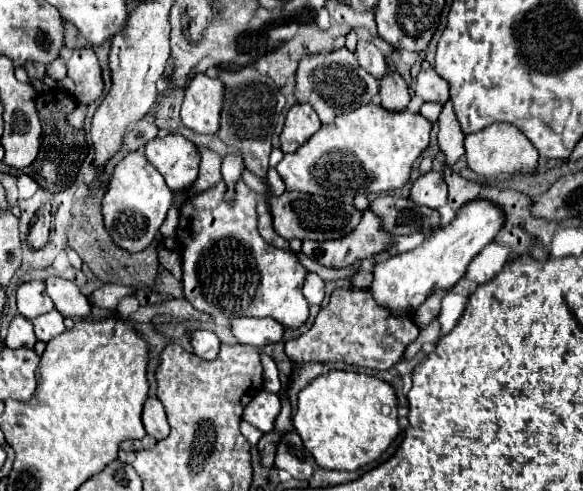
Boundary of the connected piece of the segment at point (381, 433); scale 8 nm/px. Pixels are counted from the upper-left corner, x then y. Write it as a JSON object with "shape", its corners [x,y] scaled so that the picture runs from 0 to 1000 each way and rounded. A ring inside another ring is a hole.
{"shape":[[[564,754],[533,774],[509,807],[513,819],[499,859],[540,945],[557,957],[605,961],[647,937],[688,876],[674,786],[633,762]]]}

